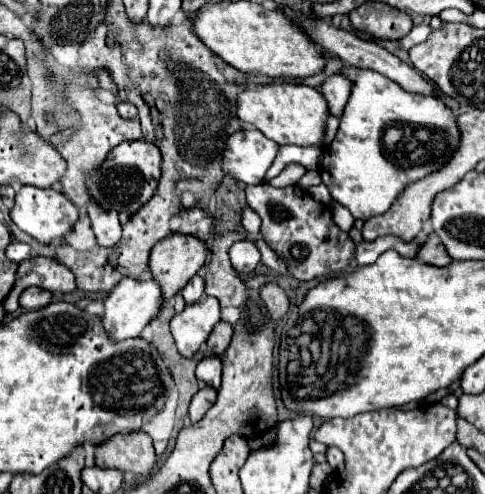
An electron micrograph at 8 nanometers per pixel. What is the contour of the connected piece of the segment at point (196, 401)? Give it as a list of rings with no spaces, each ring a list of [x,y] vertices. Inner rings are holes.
[[[203,387],[191,401],[189,405],[189,419],[191,423],[199,423],[199,419],[205,415],[205,411],[209,411],[209,407],[213,407],[213,403],[217,401],[217,391],[213,387]]]

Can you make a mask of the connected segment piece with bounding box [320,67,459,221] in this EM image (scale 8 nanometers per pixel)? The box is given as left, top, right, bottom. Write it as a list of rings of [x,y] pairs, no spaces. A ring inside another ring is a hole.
[[[345,67],[341,73],[349,73],[353,91],[345,105],[341,127],[329,150],[324,151],[320,176],[335,201],[345,205],[355,219],[367,221],[389,211],[409,183],[449,163],[459,147],[459,127],[457,117],[441,99],[407,93],[375,71]],[[419,145],[431,161],[411,167],[407,155]]]

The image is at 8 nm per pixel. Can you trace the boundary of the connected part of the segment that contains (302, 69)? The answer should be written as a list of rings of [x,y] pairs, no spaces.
[[[237,1],[237,3],[227,3],[227,5],[223,5],[223,3],[205,5],[205,7],[201,7],[201,11],[195,17],[195,33],[225,63],[229,63],[231,67],[235,67],[243,73],[261,73],[267,77],[297,79],[297,77],[317,75],[325,69],[325,53],[317,47],[317,43],[313,43],[313,39],[309,39],[309,35],[305,35],[305,31],[301,31],[301,27],[297,27],[283,11],[279,11],[279,9],[269,11],[259,3]]]

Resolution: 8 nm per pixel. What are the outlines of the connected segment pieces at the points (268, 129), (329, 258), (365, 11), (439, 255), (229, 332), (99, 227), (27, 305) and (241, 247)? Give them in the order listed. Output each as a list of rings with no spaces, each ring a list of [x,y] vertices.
[[[275,83],[275,85],[261,85],[255,89],[247,89],[237,97],[237,115],[243,123],[255,125],[263,135],[273,139],[279,145],[293,143],[293,145],[323,145],[325,131],[327,131],[327,117],[329,105],[321,91],[307,87],[307,85],[293,85],[293,83]]]
[[[267,183],[261,185],[253,185],[245,189],[247,193],[247,205],[261,217],[261,235],[265,239],[265,243],[269,243],[269,247],[279,255],[279,259],[287,265],[289,275],[299,279],[299,281],[311,281],[311,279],[325,279],[325,277],[333,277],[341,271],[345,271],[349,267],[349,261],[355,257],[355,243],[349,237],[349,233],[341,231],[331,215],[331,209],[319,201],[315,201],[305,189],[291,185],[285,189],[275,189]]]
[[[379,1],[363,3],[361,7],[349,13],[349,19],[355,29],[369,33],[377,39],[391,39],[391,41],[405,37],[413,27],[411,17],[407,13],[401,13]]]
[[[435,233],[427,235],[425,243],[417,251],[417,259],[421,259],[423,263],[429,263],[429,265],[437,265],[437,267],[445,267],[451,263],[449,253],[445,251],[441,239]]]
[[[225,321],[217,323],[217,327],[213,329],[213,333],[207,339],[209,353],[217,355],[217,357],[223,357],[227,347],[229,347],[229,343],[231,343],[231,337],[233,337],[233,327],[229,323],[225,323]]]
[[[89,201],[87,213],[95,231],[95,237],[99,245],[103,247],[113,247],[121,239],[121,223],[117,217],[117,211],[107,211],[99,203]]]
[[[27,287],[21,297],[19,297],[19,305],[23,309],[43,309],[45,305],[51,303],[51,293],[45,291],[45,289],[39,289],[39,287]]]
[[[237,241],[233,243],[231,251],[231,265],[237,273],[251,273],[257,263],[261,261],[261,255],[259,255],[259,249],[253,241]]]

